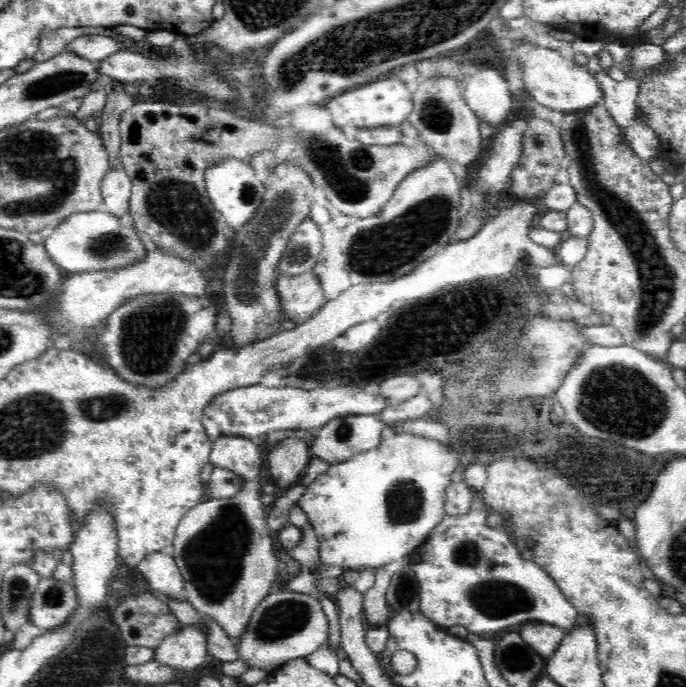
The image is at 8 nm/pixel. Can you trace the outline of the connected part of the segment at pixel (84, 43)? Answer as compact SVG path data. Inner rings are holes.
M83 35L67 44L67 50L75 52L78 56L90 61L100 62L106 60L111 54L122 51L120 44L124 44L124 37Z

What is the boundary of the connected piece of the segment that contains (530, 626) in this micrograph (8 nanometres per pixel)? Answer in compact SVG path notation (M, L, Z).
M531 622L521 626L521 638L546 660L552 657L565 636L560 628L547 623Z

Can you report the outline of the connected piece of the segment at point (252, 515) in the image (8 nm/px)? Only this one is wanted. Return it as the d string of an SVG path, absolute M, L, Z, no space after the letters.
M220 436L218 440L214 440L209 456L210 464L239 474L245 483L229 499L207 498L186 512L177 526L175 539L170 549L185 580L183 590L186 592L186 600L191 602L192 607L204 617L220 624L235 646L238 646L240 638L246 634L246 628L258 604L269 595L272 582L278 575L277 553L272 546L271 529L266 522L268 510L260 500L262 494L260 493L260 468L262 468L264 454L260 443L249 438Z

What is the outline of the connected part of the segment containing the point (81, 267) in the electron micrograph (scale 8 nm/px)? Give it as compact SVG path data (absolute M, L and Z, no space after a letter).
M78 212L55 226L44 240L44 246L53 262L72 274L120 270L142 262L148 252L136 231L136 228L122 226L120 219L110 212Z

